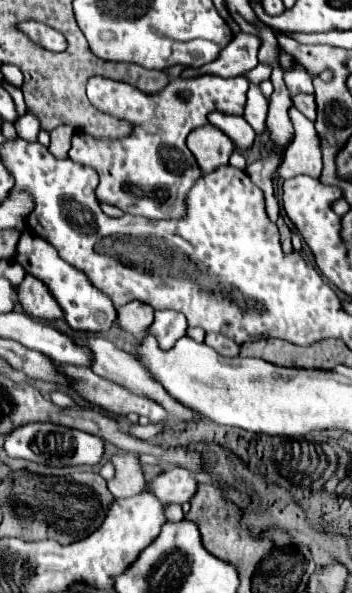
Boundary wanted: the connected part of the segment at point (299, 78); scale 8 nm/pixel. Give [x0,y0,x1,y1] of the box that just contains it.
[284,60,314,96]

